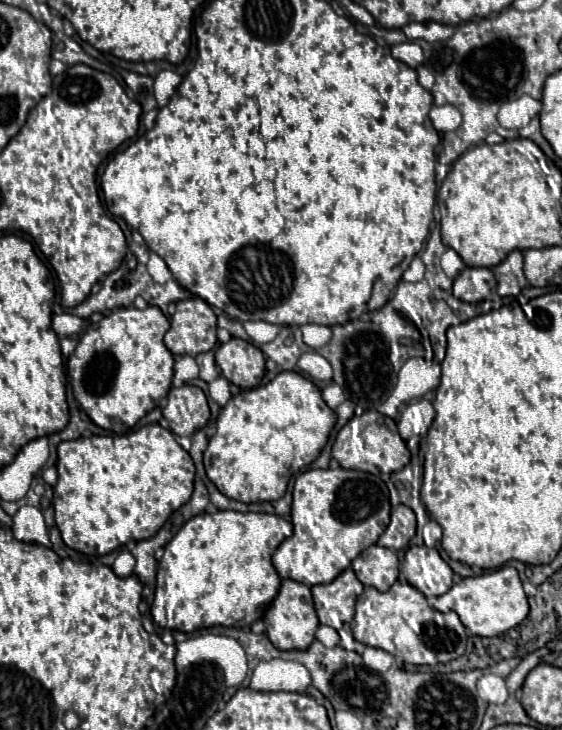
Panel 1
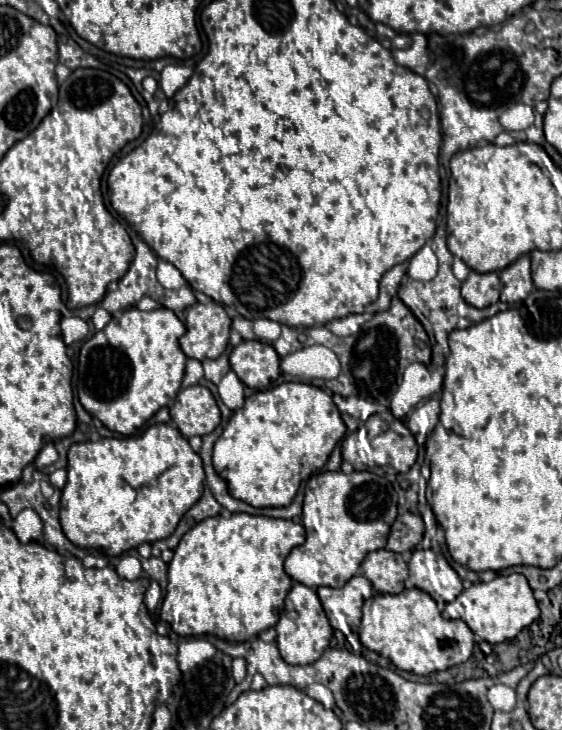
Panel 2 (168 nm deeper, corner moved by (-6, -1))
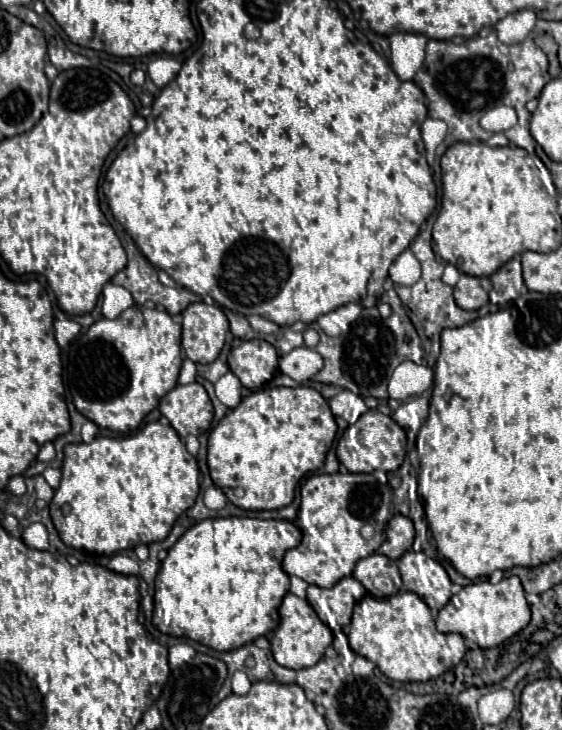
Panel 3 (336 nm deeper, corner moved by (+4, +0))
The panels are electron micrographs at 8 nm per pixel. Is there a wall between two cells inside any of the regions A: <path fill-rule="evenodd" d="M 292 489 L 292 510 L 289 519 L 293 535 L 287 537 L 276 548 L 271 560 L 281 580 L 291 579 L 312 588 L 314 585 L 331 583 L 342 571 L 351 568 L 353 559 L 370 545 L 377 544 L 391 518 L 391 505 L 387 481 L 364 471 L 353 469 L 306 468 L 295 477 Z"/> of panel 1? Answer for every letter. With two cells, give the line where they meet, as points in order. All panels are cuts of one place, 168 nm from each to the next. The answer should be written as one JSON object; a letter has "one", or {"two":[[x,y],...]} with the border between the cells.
{"A":"one"}

